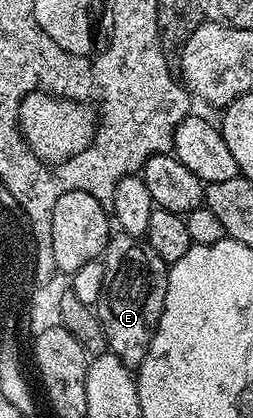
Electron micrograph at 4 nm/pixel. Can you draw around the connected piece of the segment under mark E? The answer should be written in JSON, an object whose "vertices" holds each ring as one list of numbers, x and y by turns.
{"vertices":[[117,231,105,246,103,264,103,291,95,310,102,323,108,352,114,353,124,365,139,367,151,347,163,311,169,278,167,262,159,259,140,236]]}

